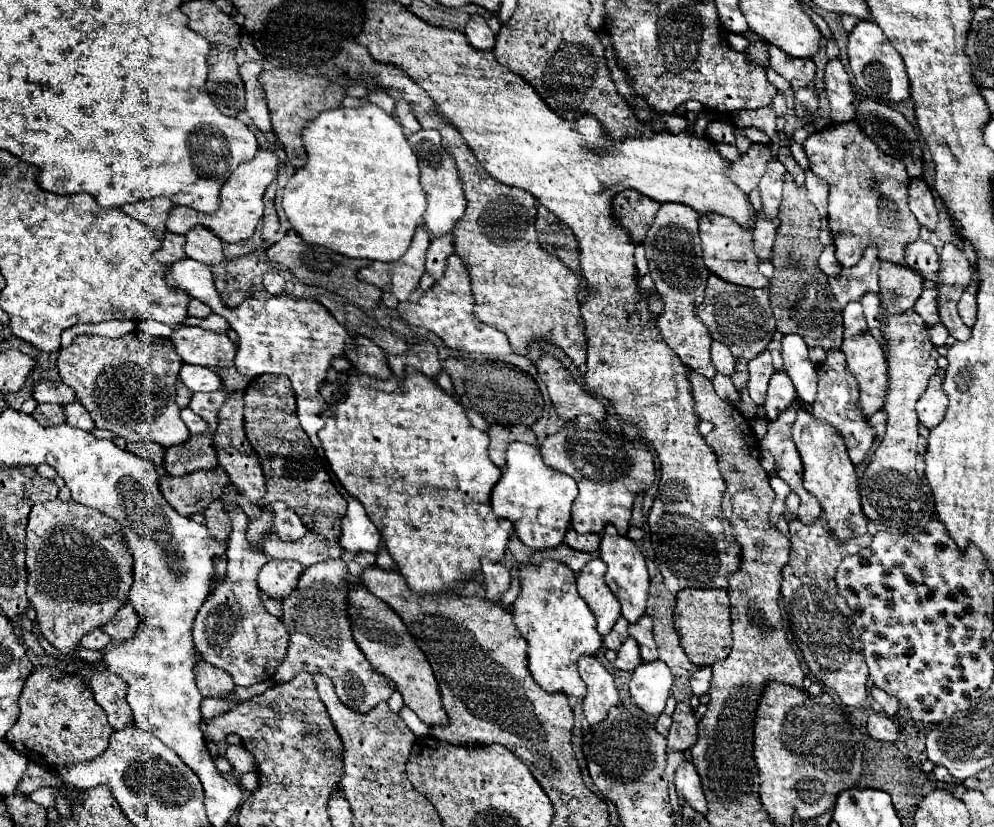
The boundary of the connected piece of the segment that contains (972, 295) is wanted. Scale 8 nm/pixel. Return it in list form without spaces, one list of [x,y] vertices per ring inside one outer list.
[[[974,280],[966,288],[966,292],[962,294],[962,298],[958,302],[958,312],[960,312],[966,326],[972,326],[976,320],[976,286],[978,286],[978,280]]]

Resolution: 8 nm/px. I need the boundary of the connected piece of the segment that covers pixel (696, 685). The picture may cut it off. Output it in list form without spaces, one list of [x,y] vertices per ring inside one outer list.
[[[704,666],[704,668],[698,668],[692,676],[690,676],[690,686],[692,686],[692,692],[694,692],[694,698],[690,700],[692,706],[698,706],[698,696],[706,694],[708,688],[710,688],[710,666]]]

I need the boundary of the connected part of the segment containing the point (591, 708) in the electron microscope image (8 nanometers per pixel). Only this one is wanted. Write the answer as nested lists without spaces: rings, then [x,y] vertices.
[[[584,654],[578,662],[578,670],[582,680],[586,682],[586,696],[582,700],[582,708],[586,720],[596,724],[606,718],[608,710],[618,704],[618,690],[614,688],[612,674],[596,660],[596,656]]]

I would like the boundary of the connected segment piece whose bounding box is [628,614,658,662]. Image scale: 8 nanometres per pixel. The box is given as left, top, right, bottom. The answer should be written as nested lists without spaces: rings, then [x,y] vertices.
[[[644,614],[638,622],[630,624],[628,634],[638,642],[644,662],[652,662],[658,658],[658,650],[654,644],[654,638],[652,638],[652,618],[648,614]]]

